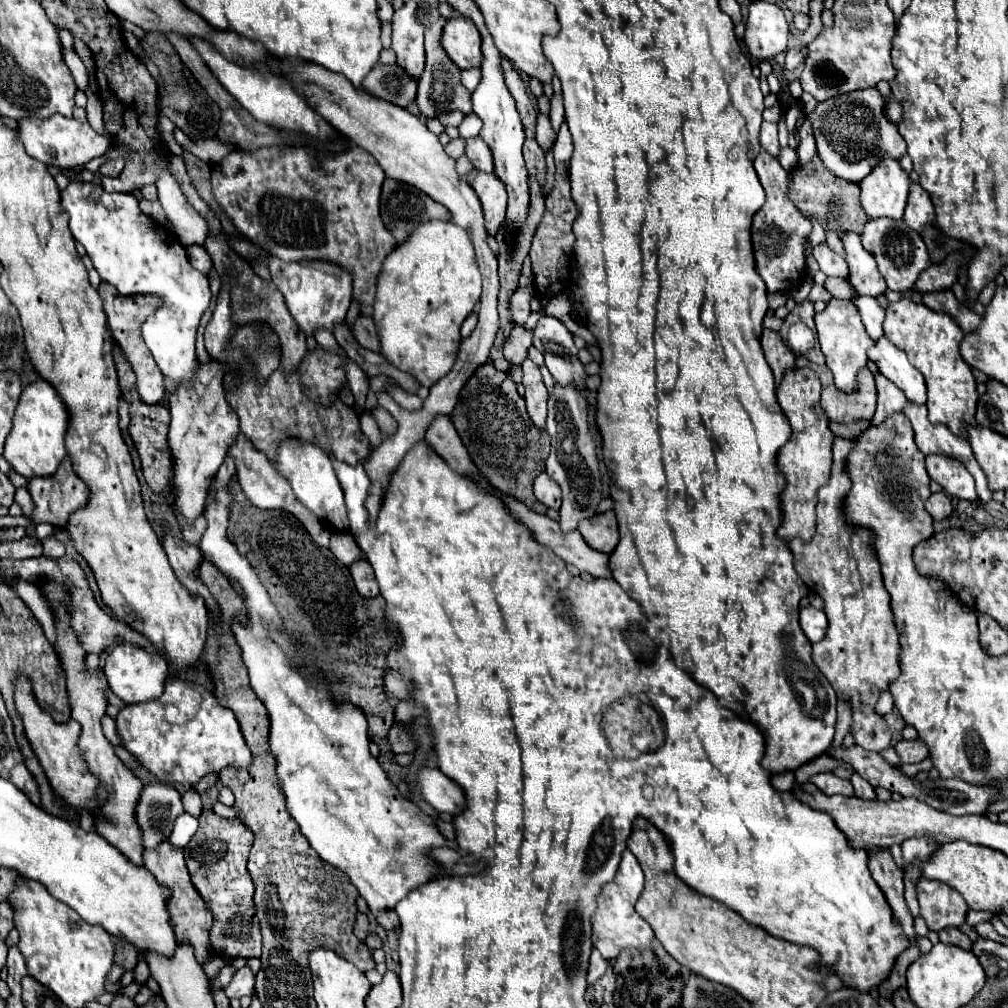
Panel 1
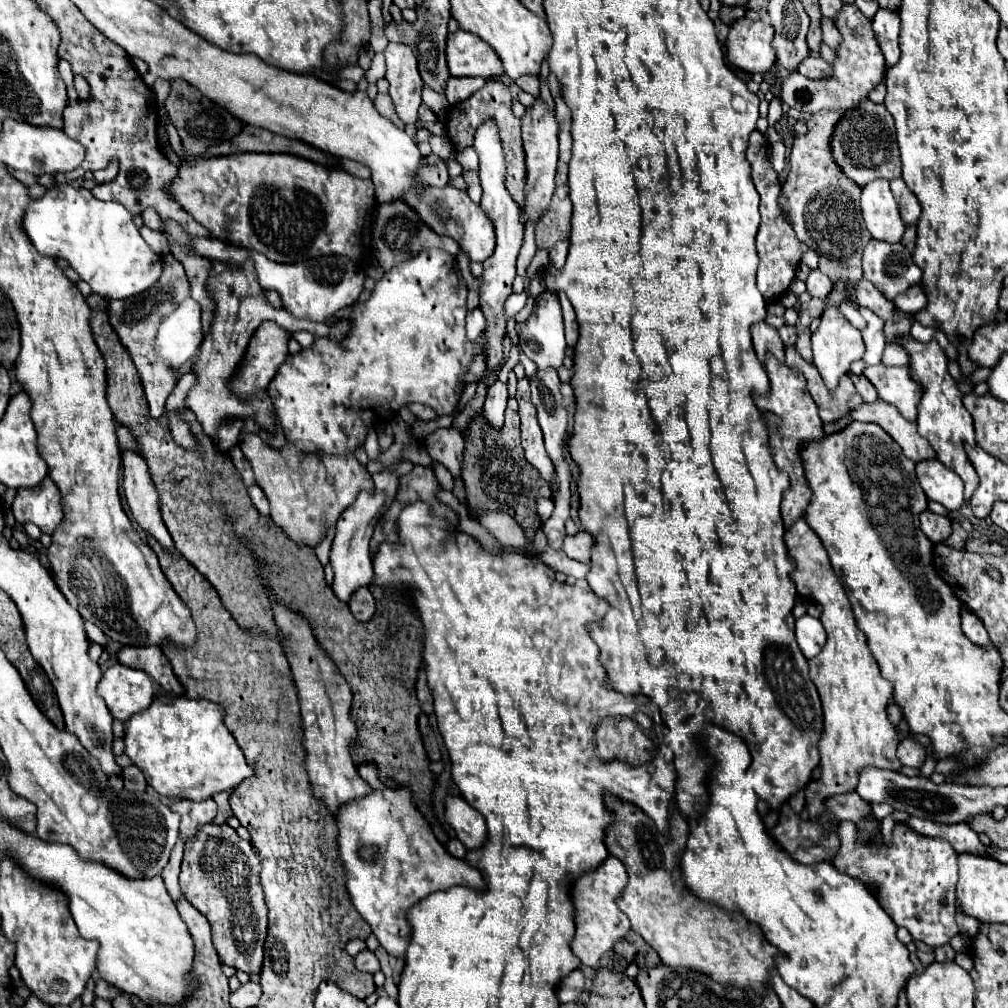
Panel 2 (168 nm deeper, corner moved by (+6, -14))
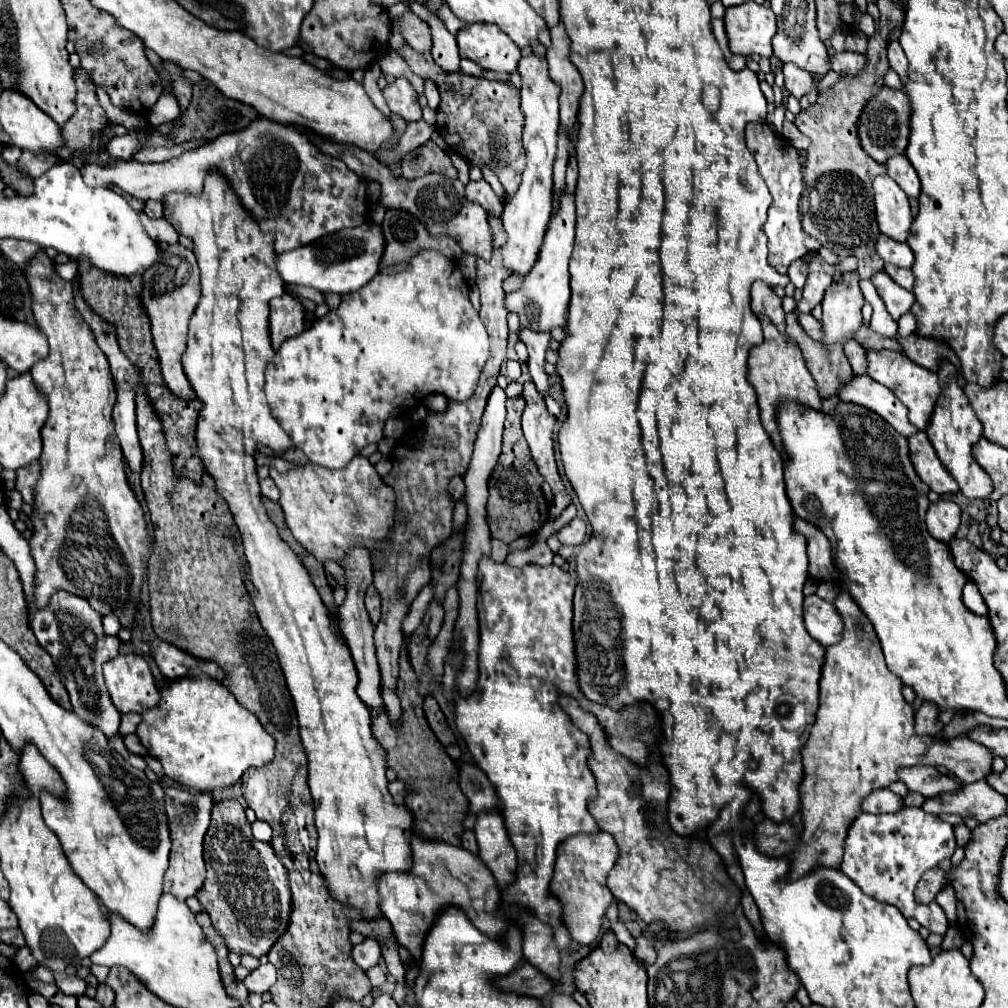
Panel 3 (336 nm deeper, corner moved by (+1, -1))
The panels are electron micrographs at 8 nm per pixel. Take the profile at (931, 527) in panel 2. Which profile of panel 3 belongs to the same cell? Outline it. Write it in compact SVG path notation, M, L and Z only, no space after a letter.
M938 500L930 504L928 514L926 514L926 526L928 532L940 540L940 542L950 542L954 538L958 526L960 526L960 508L952 500Z

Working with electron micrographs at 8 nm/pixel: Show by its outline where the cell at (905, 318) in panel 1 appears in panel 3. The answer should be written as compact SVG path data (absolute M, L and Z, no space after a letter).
M942 360L940 370L938 370L938 378L940 378L942 392L936 400L932 418L930 418L924 432L928 434L942 464L948 468L948 472L954 476L954 480L958 480L960 492L966 498L986 498L992 492L992 482L990 482L990 476L974 462L974 456L972 456L972 444L978 442L978 438L982 436L982 424L976 418L974 408L970 406L964 390L956 384L954 364L950 364L948 360Z

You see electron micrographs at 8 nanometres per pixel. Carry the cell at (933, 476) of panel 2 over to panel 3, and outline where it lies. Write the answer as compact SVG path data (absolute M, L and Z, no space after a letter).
M926 432L910 436L908 442L910 442L910 458L914 462L914 468L922 478L922 482L930 486L930 490L938 494L954 494L960 490L958 482L952 478L952 474L948 474L946 466L942 466Z

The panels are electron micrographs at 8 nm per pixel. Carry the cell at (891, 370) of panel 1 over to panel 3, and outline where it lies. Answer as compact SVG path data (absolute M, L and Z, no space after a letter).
M868 350L866 356L868 356L868 376L872 380L882 382L890 390L894 390L894 394L898 394L898 398L908 406L910 422L914 426L918 426L920 430L924 430L926 422L930 420L932 408L938 400L938 394L940 394L936 372L926 370L924 366L918 366L908 356L904 356L902 352L896 352L896 350Z

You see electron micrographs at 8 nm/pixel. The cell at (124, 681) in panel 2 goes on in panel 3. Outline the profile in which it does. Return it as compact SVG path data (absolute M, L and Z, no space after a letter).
M118 654L104 664L104 680L114 706L126 712L144 712L158 704L160 692L148 662L136 654Z

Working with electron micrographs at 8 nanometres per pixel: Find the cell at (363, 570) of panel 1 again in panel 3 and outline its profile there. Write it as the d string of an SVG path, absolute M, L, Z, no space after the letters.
M370 586L370 588L366 590L364 604L366 604L366 610L368 610L368 614L370 614L372 624L378 624L378 620L380 620L380 604L382 604L382 600L380 600L380 594L378 594L378 590L376 590L374 586Z

